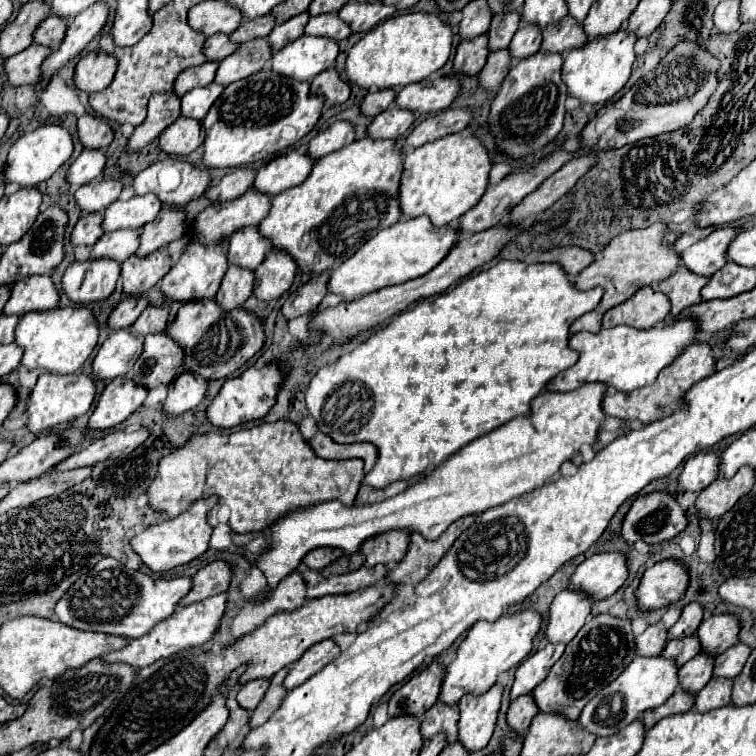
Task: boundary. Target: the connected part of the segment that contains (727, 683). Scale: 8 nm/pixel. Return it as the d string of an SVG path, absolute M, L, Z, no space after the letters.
M723 678L709 680L709 684L699 694L695 694L693 708L699 712L709 712L731 704L731 686L733 686L731 680L723 680Z

